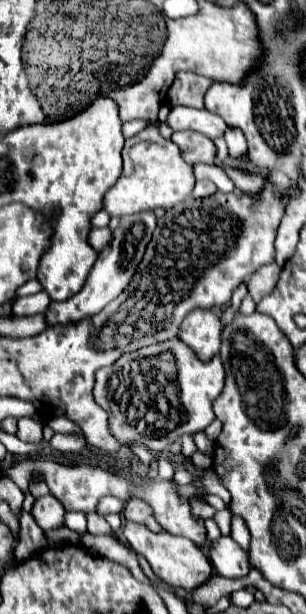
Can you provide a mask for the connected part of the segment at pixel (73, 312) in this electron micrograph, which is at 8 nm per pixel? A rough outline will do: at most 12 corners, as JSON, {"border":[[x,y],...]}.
{"border":[[124,216],[84,288],[48,306],[46,326],[96,316],[126,290],[156,228]]}

